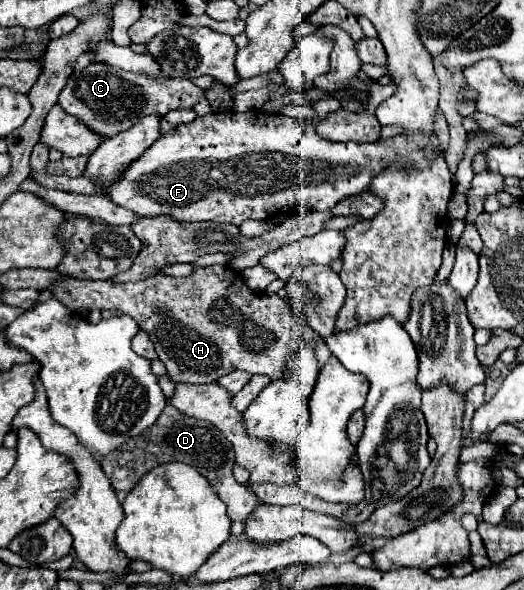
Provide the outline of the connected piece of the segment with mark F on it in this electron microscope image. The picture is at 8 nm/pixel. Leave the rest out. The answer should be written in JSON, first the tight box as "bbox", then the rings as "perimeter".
{"bbox":[105,113,443,225],"perimeter":[[[207,113],[187,125],[177,125],[171,133],[161,135],[111,187],[105,189],[105,193],[113,203],[143,217],[167,215],[179,223],[217,221],[241,225],[247,219],[261,221],[281,213],[295,213],[297,209],[331,211],[341,199],[367,191],[371,179],[375,179],[379,171],[385,171],[387,163],[391,163],[397,153],[403,155],[403,159],[411,159],[415,167],[427,167],[431,151],[435,151],[435,155],[443,155],[437,135],[411,135],[411,139],[407,139],[407,135],[395,135],[377,143],[333,143],[321,139],[315,133],[313,123],[277,113]]]}

